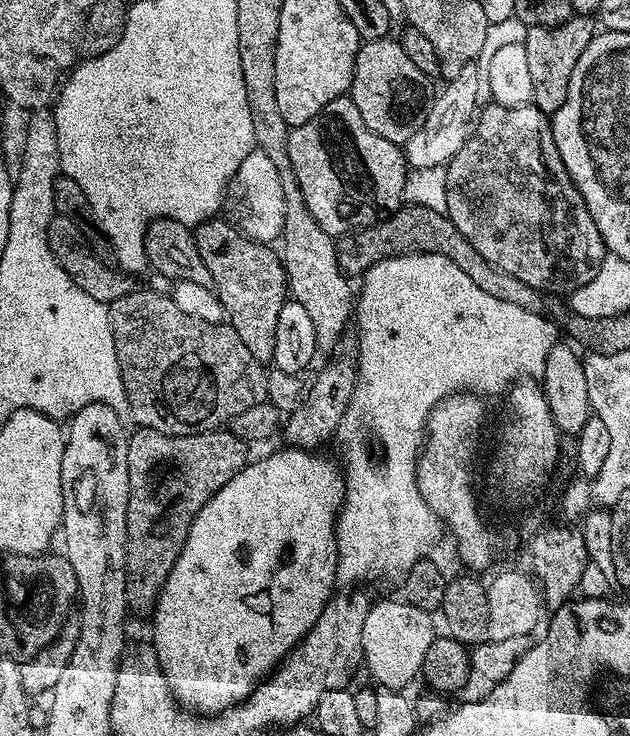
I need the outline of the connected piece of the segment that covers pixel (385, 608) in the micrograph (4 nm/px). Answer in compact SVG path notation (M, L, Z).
M403 599L384 600L380 604L380 609L375 609L374 620L380 625L374 628L372 624L364 627L364 662L363 667L369 668L368 672L373 676L375 683L381 688L394 688L397 690L407 689L407 684L412 679L420 676L420 663L428 649L428 641L435 640L438 635L438 629L434 625L428 624L430 620L429 613L422 612L420 609L406 606Z

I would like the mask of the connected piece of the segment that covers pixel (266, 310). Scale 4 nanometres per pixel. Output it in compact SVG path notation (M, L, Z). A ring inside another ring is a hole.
M213 218L195 225L194 235L198 254L202 254L206 270L210 270L212 288L222 302L227 323L231 324L238 338L242 338L246 350L250 350L256 360L271 361L278 314L282 314L282 306L290 296L284 262L277 249L275 252L275 247L248 239L235 224L224 218Z

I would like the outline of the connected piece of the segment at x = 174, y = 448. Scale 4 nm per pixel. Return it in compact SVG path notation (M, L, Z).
M141 427L135 431L129 435L126 450L126 466L130 470L130 498L126 502L126 594L129 609L147 617L155 609L162 586L174 562L178 562L178 554L182 554L186 534L198 510L202 510L202 506L206 506L206 502L210 502L210 498L214 498L214 494L218 494L218 490L222 490L234 474L242 471L244 465L249 463L250 455L249 445L230 430L199 432L189 436L167 436L158 430Z

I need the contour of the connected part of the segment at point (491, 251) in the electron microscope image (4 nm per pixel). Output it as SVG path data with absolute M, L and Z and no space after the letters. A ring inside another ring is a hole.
M489 103L481 107L474 120L474 131L447 162L445 178L447 216L454 222L454 226L458 226L458 234L462 234L462 238L466 238L466 242L470 242L470 246L474 246L474 250L478 250L478 254L482 254L482 258L490 262L490 266L510 274L510 278L518 278L518 282L526 282L526 286L534 286L534 290L549 294L571 294L574 290L578 290L578 286L586 286L586 282L590 282L590 278L598 274L606 255L604 239L602 234L598 234L598 226L594 226L594 218L590 218L590 210L562 162L562 154L558 154L549 113L538 110L535 104L502 106Z

